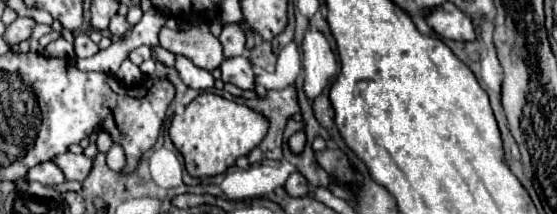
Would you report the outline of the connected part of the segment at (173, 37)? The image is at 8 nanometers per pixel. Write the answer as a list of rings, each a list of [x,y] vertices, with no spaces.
[[[205,23],[191,25],[185,31],[171,31],[163,27],[159,31],[159,45],[171,53],[189,57],[197,67],[213,71],[223,63],[223,49],[219,39],[209,31]]]

